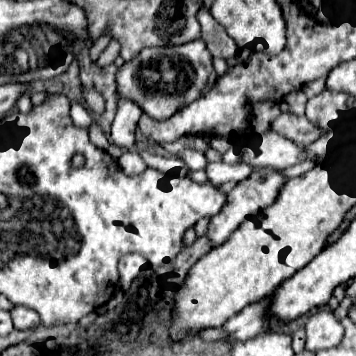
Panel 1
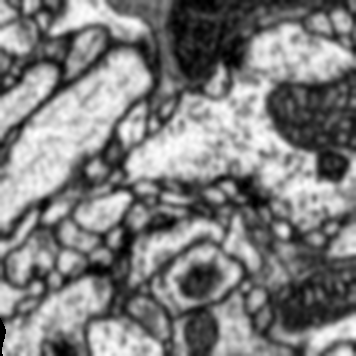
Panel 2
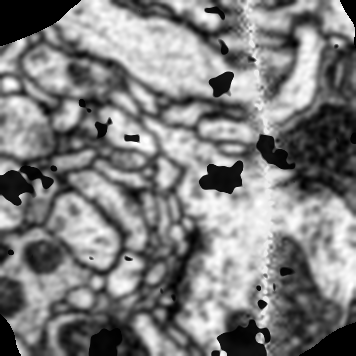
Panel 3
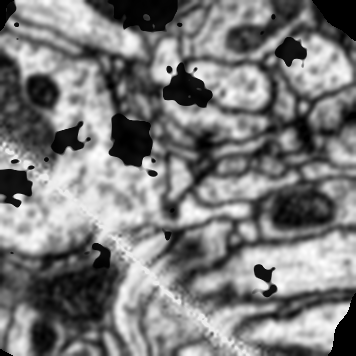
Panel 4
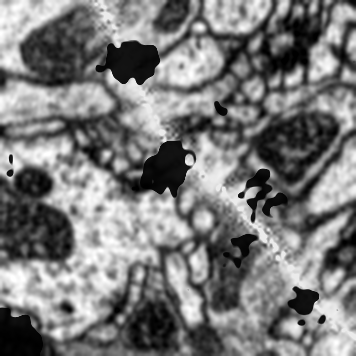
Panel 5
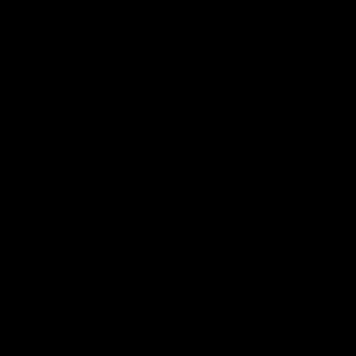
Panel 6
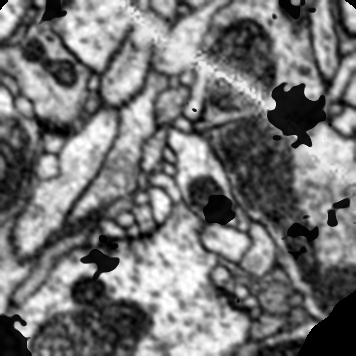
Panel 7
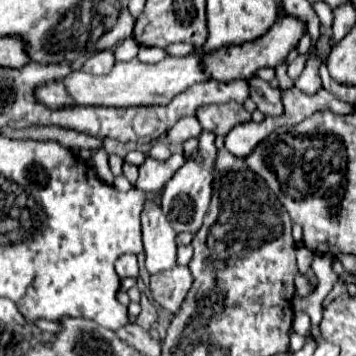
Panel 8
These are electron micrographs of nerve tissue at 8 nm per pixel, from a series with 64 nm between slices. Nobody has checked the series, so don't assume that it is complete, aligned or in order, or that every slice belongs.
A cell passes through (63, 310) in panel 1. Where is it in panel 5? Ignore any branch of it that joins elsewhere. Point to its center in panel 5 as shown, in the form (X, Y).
(35, 222)

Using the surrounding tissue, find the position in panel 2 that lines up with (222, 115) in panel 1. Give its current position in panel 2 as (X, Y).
(141, 245)

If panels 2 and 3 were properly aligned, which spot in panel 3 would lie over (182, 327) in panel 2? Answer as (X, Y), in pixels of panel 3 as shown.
(37, 237)

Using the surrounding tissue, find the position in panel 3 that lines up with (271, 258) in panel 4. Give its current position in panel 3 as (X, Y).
(145, 59)

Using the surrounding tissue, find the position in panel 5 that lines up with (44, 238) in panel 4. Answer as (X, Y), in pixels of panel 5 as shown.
(91, 303)

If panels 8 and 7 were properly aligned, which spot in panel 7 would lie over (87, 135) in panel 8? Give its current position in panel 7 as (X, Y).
(91, 225)

